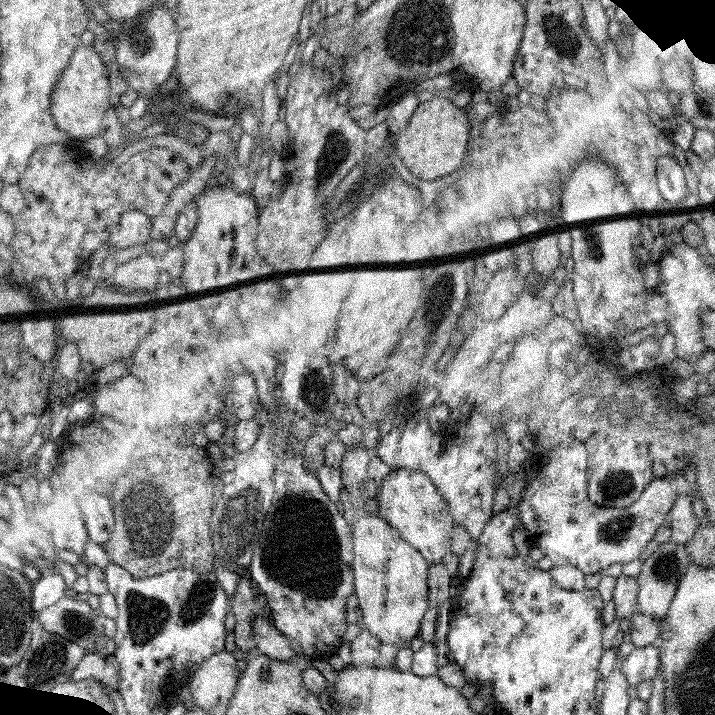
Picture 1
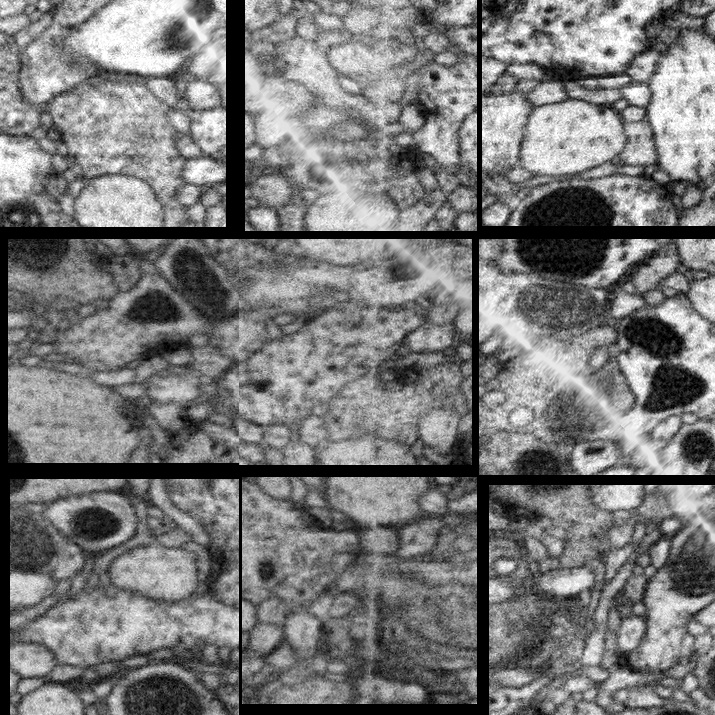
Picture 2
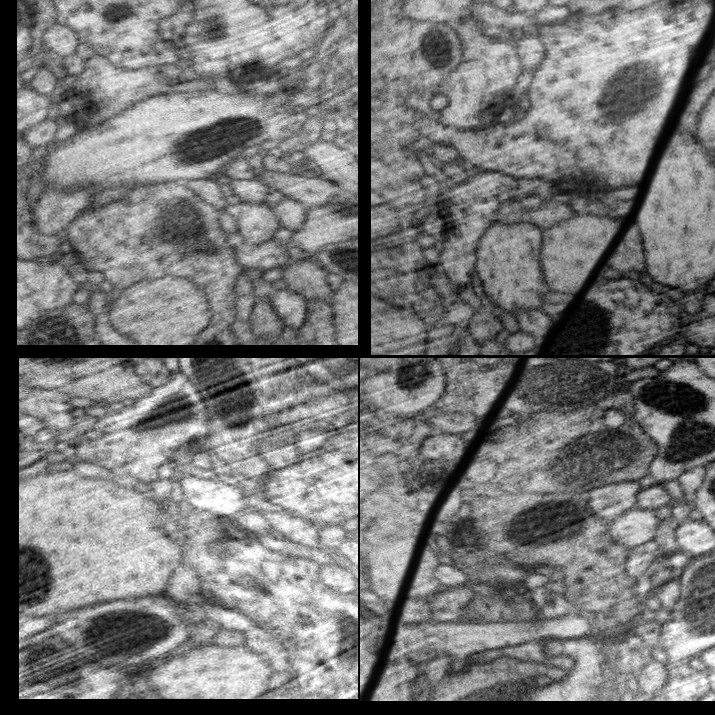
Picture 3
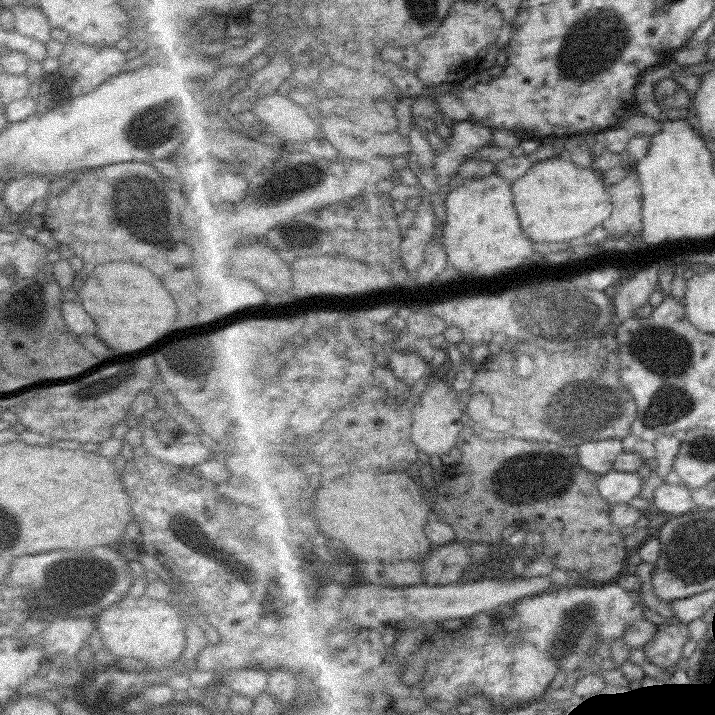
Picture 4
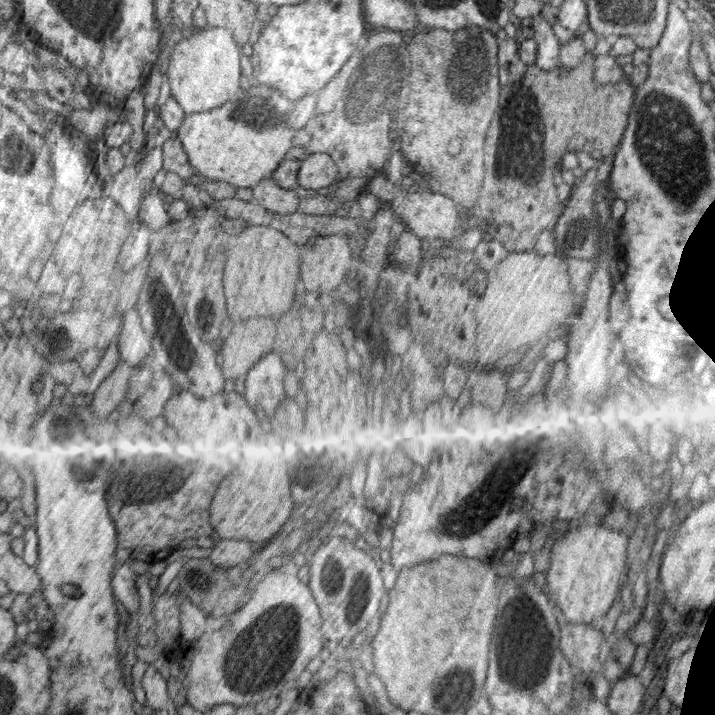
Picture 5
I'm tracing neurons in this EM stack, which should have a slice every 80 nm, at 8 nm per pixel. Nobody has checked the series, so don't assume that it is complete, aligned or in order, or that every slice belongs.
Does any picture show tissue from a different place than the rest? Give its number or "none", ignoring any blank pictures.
none

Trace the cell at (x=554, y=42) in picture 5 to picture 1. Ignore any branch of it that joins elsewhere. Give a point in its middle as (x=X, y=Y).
(x=69, y=535)

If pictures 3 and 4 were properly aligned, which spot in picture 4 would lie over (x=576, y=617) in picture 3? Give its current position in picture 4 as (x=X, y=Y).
(x=557, y=573)

